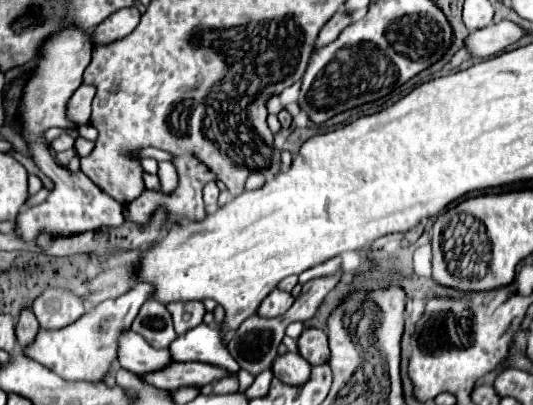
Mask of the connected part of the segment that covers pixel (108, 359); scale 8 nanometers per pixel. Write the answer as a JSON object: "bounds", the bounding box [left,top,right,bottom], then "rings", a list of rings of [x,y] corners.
{"bounds":[23,282,151,382],"rings":[[[137,282],[127,294],[119,296],[117,300],[107,300],[97,304],[95,308],[91,308],[87,314],[83,314],[77,322],[69,324],[67,328],[59,328],[59,330],[41,328],[35,340],[31,342],[31,346],[23,348],[23,354],[47,366],[49,370],[55,370],[55,374],[59,374],[65,380],[99,382],[117,360],[117,338],[121,330],[131,326],[139,308],[149,298],[151,298],[151,284]]]}

